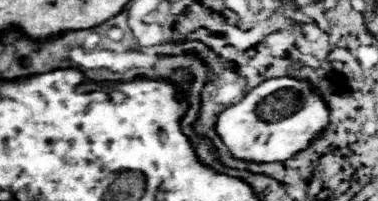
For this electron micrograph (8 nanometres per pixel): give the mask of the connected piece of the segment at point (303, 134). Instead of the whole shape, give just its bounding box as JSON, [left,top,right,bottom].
[217,77,329,161]

